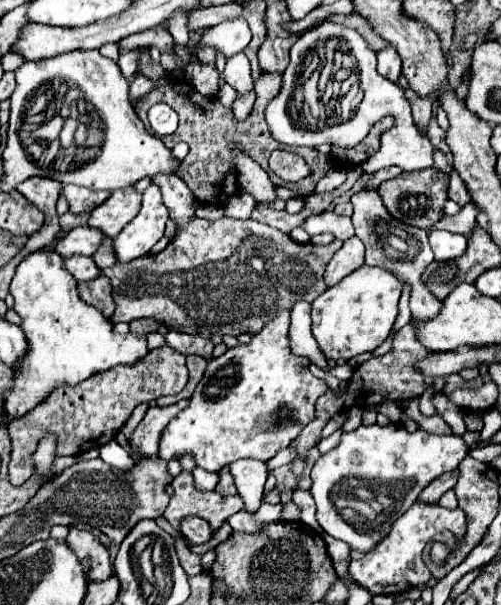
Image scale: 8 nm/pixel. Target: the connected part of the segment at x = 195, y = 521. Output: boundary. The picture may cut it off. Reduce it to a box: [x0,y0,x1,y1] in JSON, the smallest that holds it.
[181,517,213,545]

